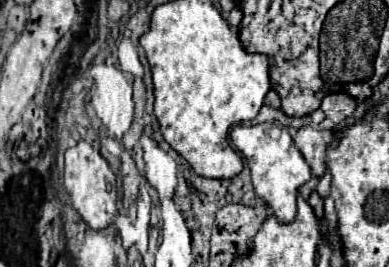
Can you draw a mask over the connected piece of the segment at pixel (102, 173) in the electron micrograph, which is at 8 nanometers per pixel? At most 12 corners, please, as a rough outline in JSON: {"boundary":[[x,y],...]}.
{"boundary":[[80,141],[66,151],[64,187],[92,229],[116,213],[116,177]]}

